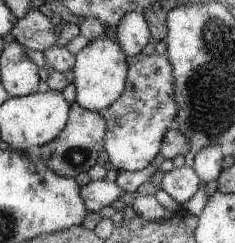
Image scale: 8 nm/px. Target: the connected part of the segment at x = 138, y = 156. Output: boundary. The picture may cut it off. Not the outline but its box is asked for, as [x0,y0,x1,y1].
[101,52,178,171]

